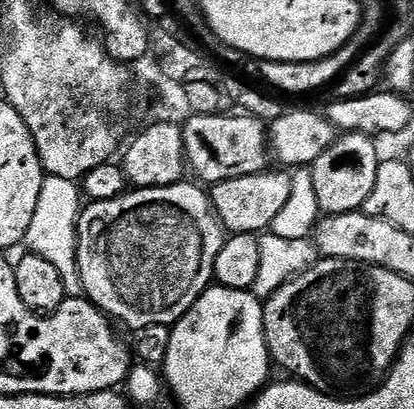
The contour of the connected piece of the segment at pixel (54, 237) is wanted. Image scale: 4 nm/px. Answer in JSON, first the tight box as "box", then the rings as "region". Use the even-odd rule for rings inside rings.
{"box":[24,175,84,299],"region":[[[48,175],[42,185],[42,193],[38,193],[38,206],[34,209],[34,217],[30,220],[30,229],[26,229],[24,234],[24,246],[28,248],[31,254],[43,257],[45,261],[50,261],[54,269],[62,276],[62,285],[64,294],[69,299],[79,299],[84,295],[84,286],[82,277],[78,273],[78,253],[76,252],[76,226],[80,220],[82,210],[82,191],[73,180],[66,177],[54,177]]]}

